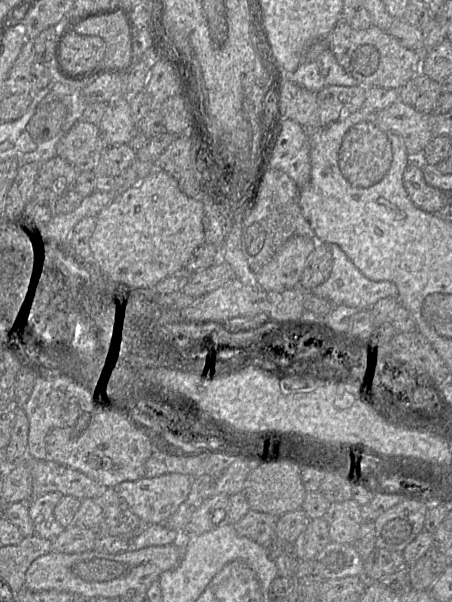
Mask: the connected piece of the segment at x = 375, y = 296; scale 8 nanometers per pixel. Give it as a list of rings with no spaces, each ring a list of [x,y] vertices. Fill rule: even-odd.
[[[337,244],[329,245],[333,260],[330,276],[311,292],[334,306],[346,305],[356,309],[370,309],[382,298],[398,297],[393,282],[370,280]]]

